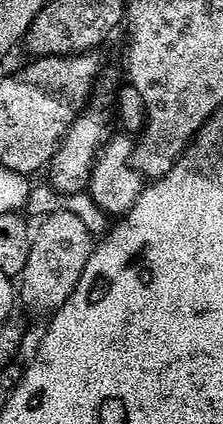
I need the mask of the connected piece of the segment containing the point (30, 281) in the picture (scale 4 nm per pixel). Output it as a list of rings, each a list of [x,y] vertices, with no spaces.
[[[56,211],[48,215],[40,223],[40,228],[35,228],[30,257],[26,261],[26,269],[22,276],[24,288],[18,291],[19,298],[32,311],[45,311],[51,313],[60,307],[66,297],[78,285],[82,277],[82,269],[86,269],[86,261],[90,257],[94,246],[94,238],[88,232],[84,219],[72,211]]]

